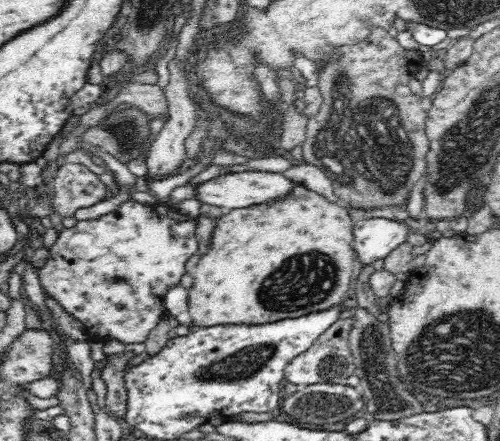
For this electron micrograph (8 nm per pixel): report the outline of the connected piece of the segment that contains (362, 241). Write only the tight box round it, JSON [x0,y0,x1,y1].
[353,217,412,266]

